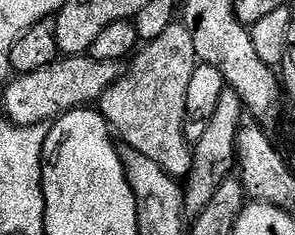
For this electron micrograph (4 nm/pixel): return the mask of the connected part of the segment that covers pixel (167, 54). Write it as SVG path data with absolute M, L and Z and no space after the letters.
M172 25L163 35L145 44L143 51L129 60L130 68L119 74L96 104L106 118L107 127L134 150L131 152L135 156L160 165L167 175L175 177L185 176L190 170L192 151L182 136L182 119L186 87L192 81L196 66L194 48L189 38L179 31Z

